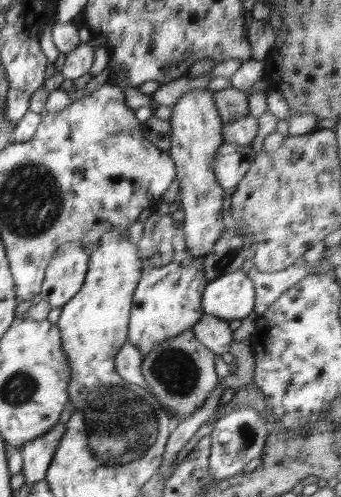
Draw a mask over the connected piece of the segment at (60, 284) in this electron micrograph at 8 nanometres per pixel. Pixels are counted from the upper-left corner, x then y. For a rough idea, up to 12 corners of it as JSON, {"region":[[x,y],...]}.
{"region":[[60,246],[45,270],[42,297],[60,308],[84,285],[89,256]]}

